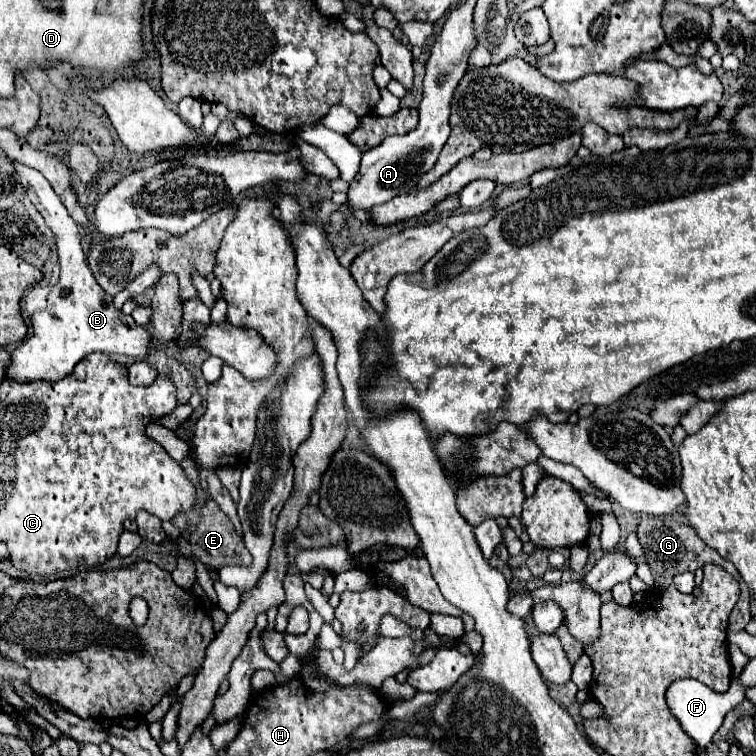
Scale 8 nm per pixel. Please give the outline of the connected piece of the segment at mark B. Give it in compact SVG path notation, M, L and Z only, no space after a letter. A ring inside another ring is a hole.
M14 163L14 169L26 189L34 207L42 213L46 225L52 229L56 237L58 261L60 261L60 279L52 285L50 293L46 295L46 307L36 311L34 317L34 333L30 339L16 347L10 353L10 363L4 369L4 377L12 381L58 381L72 373L74 365L84 359L88 353L100 351L104 355L128 355L136 361L144 361L150 353L152 335L140 327L130 315L124 315L120 309L114 307L112 297L102 291L96 283L94 275L86 265L86 255L82 249L82 235L68 215L66 207L54 195L50 183L46 183L44 175L38 171Z

